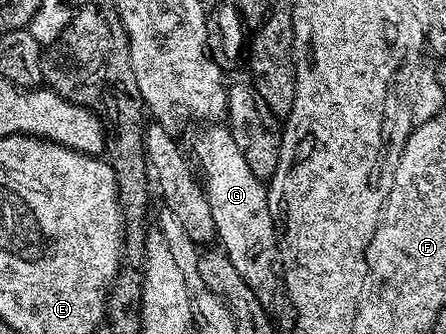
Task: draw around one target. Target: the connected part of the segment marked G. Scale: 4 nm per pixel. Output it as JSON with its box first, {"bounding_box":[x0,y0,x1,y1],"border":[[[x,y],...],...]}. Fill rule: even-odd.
{"bounding_box":[192,123,278,307],"border":[[[212,123],[192,141],[192,153],[202,178],[204,194],[214,215],[214,227],[219,248],[234,263],[238,275],[258,295],[265,307],[271,306],[272,296],[278,293],[278,229],[268,210],[268,190],[265,182],[250,171],[246,159],[234,143],[227,124]]]}

